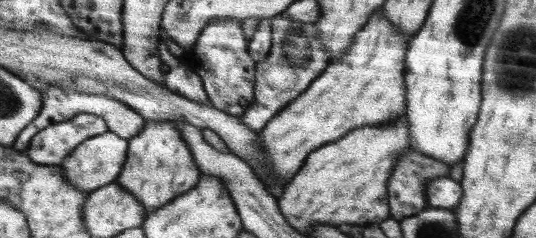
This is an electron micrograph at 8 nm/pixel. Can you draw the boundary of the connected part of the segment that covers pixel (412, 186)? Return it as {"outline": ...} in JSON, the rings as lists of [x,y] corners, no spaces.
{"outline":[[[413,149],[404,156],[398,157],[397,165],[392,171],[393,175],[389,176],[388,181],[389,208],[392,217],[401,220],[424,212],[429,206],[429,181],[437,180],[438,177],[449,177],[450,169],[451,166],[446,164],[446,162],[420,154]]]}

